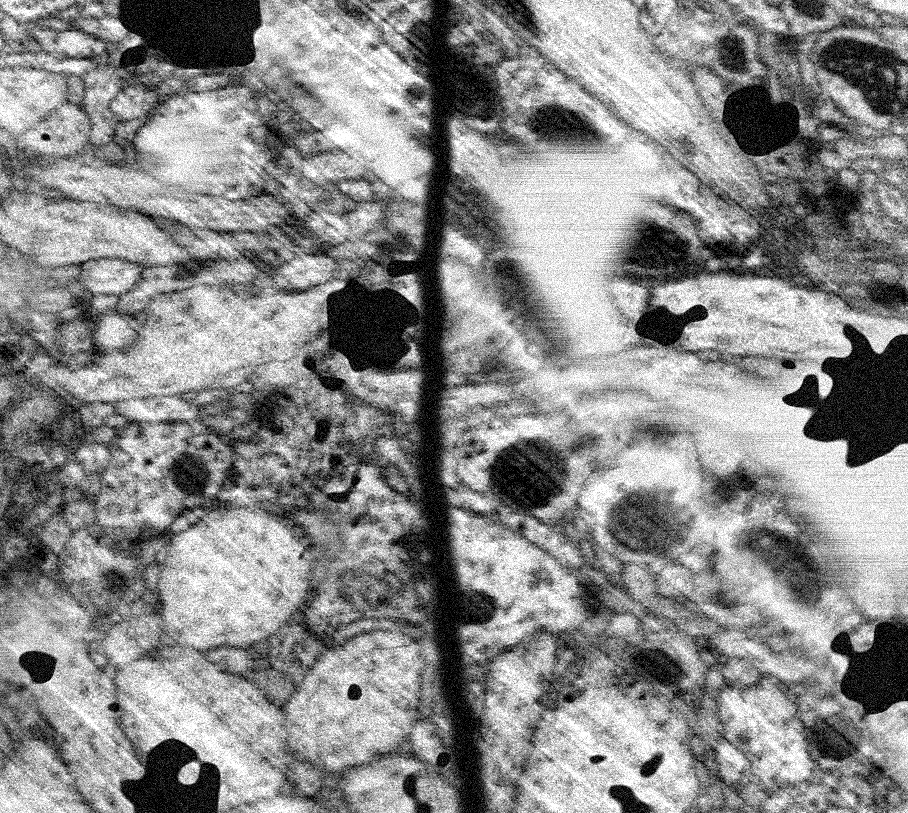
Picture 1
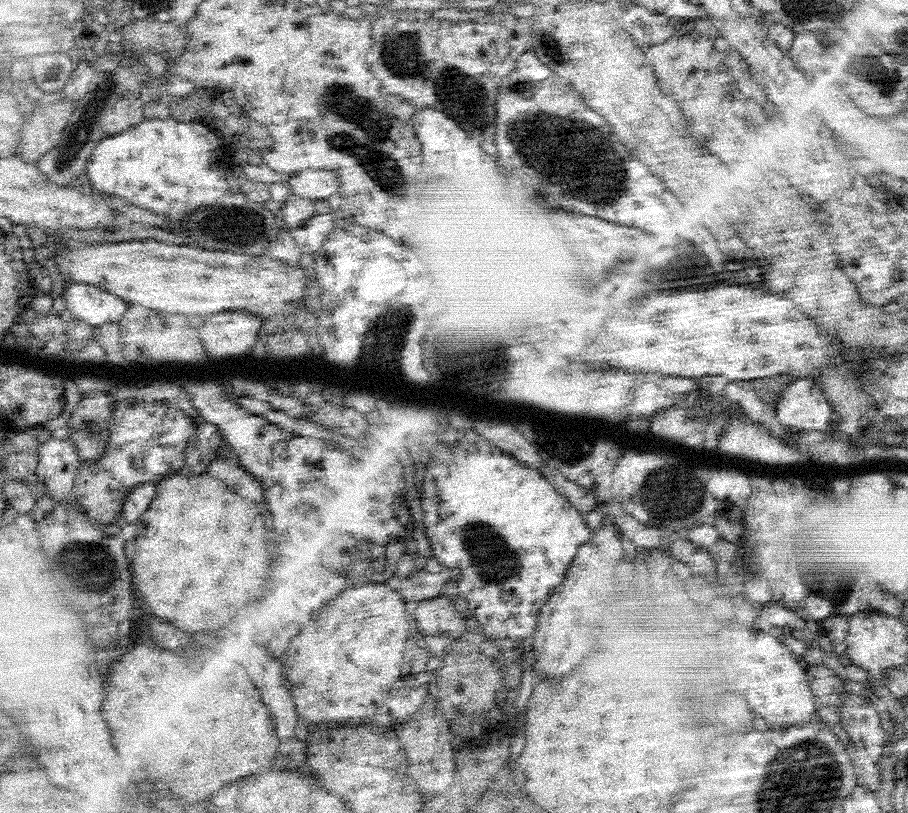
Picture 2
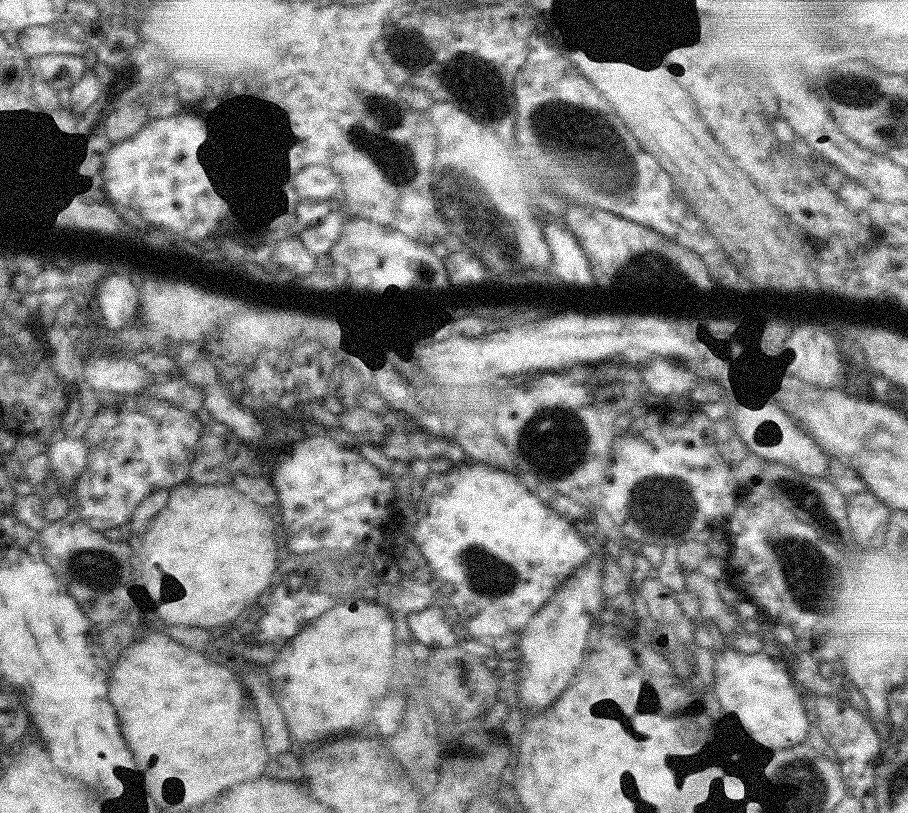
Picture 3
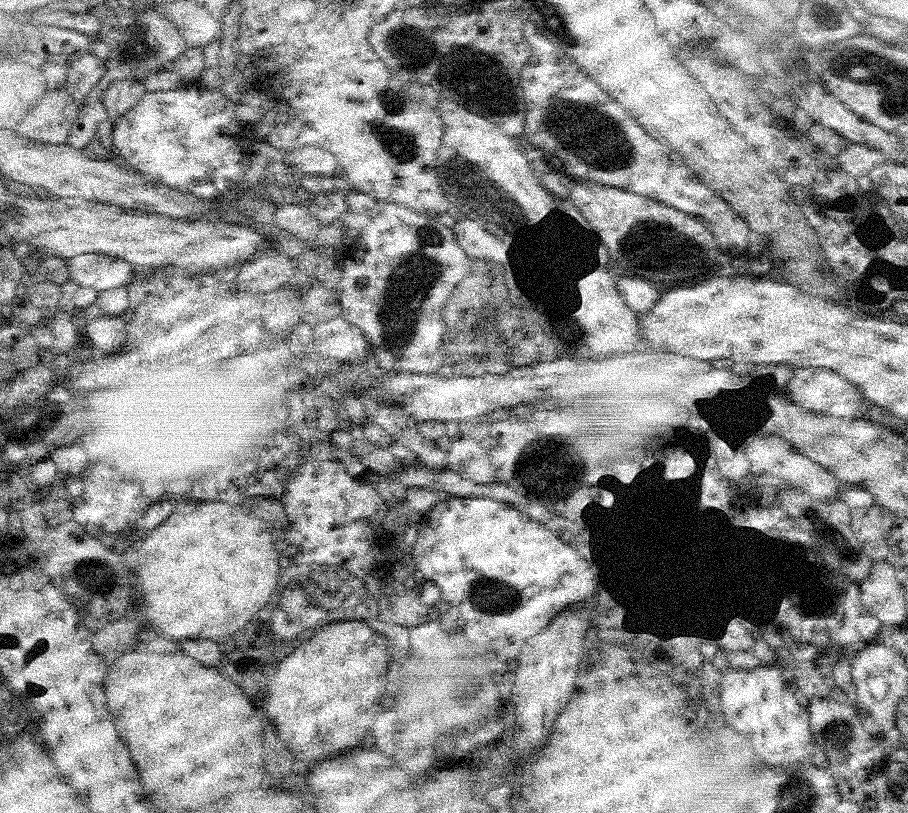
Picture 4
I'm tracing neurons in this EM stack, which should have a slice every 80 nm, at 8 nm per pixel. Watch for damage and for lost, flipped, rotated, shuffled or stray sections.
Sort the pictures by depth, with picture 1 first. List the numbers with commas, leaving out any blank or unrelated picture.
1, 4, 3, 2

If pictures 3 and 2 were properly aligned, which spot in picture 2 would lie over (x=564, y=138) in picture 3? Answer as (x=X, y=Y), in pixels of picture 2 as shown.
(x=554, y=154)

